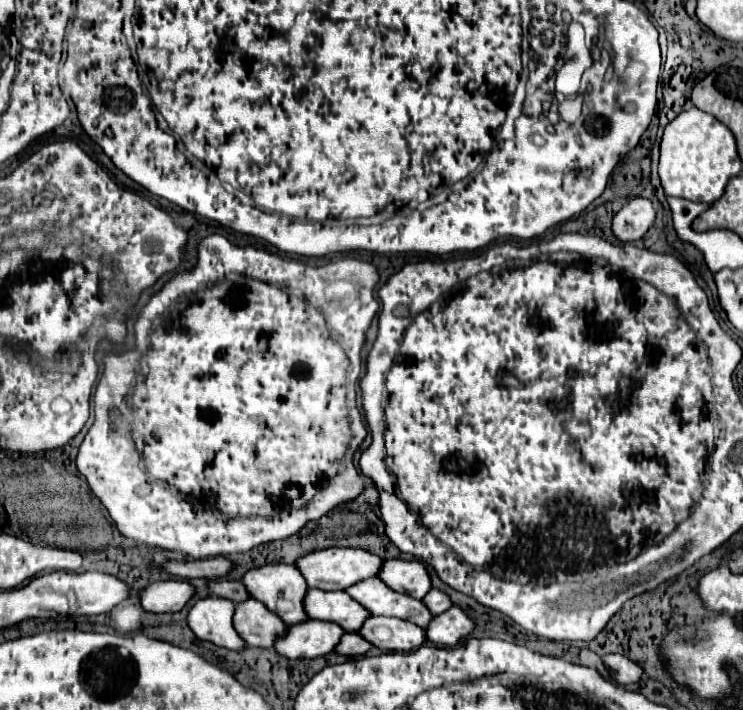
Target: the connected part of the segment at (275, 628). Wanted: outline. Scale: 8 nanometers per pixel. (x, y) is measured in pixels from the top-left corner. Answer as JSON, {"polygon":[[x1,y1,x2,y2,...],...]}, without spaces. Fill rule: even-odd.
{"polygon":[[254,598,236,604,234,628,248,646,270,648,272,642,276,640,276,634,282,634,284,626,286,624,280,622,276,614,272,614,266,606,262,606]]}

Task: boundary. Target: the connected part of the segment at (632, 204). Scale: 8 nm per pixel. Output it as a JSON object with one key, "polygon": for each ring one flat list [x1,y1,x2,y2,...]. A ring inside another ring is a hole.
{"polygon":[[632,198,612,218,612,232,620,242,640,240,656,218,656,210,646,198]]}

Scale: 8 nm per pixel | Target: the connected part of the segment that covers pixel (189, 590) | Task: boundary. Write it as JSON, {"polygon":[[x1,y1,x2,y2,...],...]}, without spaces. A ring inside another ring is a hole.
{"polygon":[[158,580,140,590,140,606,146,612,180,612,192,598,194,588,180,580]]}

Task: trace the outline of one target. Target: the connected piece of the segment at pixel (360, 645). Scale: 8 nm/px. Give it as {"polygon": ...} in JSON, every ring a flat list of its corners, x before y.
{"polygon":[[346,632,346,634,340,638,340,642,338,642,338,646,336,646,334,652,342,654,342,656,362,656,362,654,366,654,370,648,372,648,372,646,368,646,368,642,364,642,364,638,360,638,360,634]]}

